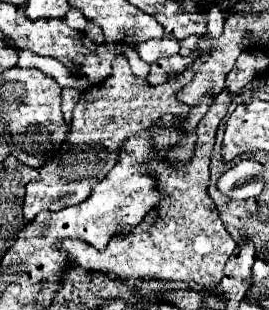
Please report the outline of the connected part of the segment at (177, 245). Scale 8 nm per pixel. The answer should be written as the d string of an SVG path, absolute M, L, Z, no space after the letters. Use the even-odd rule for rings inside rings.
M221 91L217 103L213 103L207 115L197 125L197 145L193 161L183 169L173 169L163 159L151 159L147 169L155 175L163 201L153 209L127 237L113 237L105 251L97 251L91 245L67 239L65 251L71 255L71 263L97 273L117 273L119 277L141 277L141 279L163 279L183 281L193 289L213 289L223 277L223 267L231 255L231 235L225 231L221 217L207 193L209 185L209 161L215 143L215 131L231 105L231 95Z

